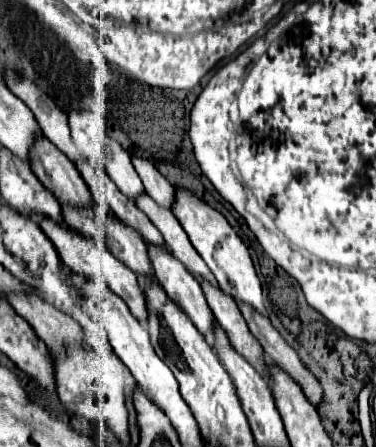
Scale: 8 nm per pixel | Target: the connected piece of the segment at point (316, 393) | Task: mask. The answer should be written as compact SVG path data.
M237 302L237 304L239 304L239 310L243 312L243 318L247 320L247 326L251 328L251 334L263 346L265 356L271 358L275 364L279 364L303 388L303 392L311 400L311 404L319 406L319 402L323 400L321 384L303 366L299 356L295 354L295 350L281 338L281 334L271 326L271 322L261 312L257 312L253 306L249 306L245 302Z

